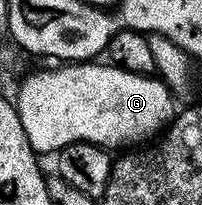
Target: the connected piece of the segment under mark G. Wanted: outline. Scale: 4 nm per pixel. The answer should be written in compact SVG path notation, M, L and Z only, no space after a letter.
M107 61L47 66L51 67L33 72L20 85L19 99L17 98L17 110L21 125L25 129L25 137L29 137L29 145L36 153L58 153L71 143L96 143L98 147L108 149L127 149L132 145L143 145L152 137L158 136L177 114L175 99L171 96L174 95L172 88L155 75L129 73Z

